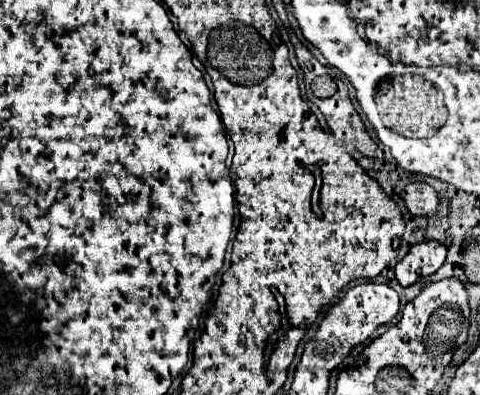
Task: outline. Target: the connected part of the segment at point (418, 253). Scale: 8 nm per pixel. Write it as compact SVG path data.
M420 242L410 248L402 262L396 264L396 280L402 286L412 286L420 278L432 276L446 260L446 248L436 242Z

